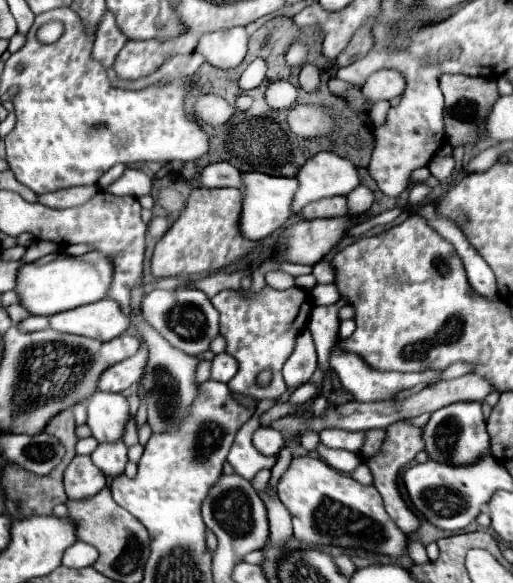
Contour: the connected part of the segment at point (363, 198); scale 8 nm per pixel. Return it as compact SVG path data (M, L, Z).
M360 184L354 192L348 194L348 214L352 216L360 216L364 214L374 202L374 194L370 188L366 188L364 184Z

